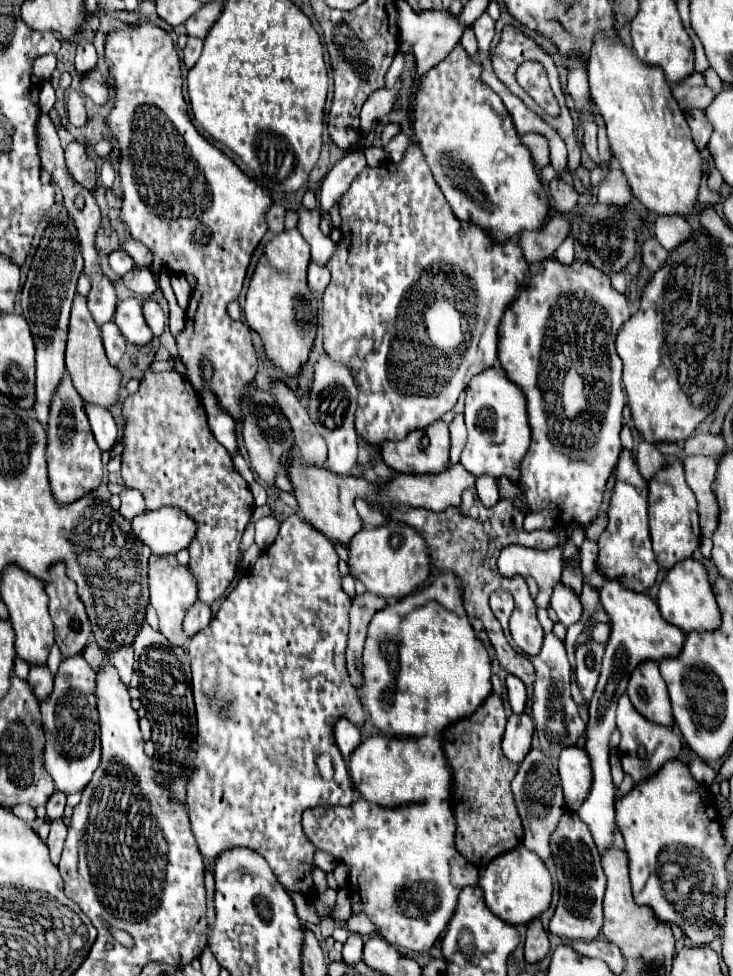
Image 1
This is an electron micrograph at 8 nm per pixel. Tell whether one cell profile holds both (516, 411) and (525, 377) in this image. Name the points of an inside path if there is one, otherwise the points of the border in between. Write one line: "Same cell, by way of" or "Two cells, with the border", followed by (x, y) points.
Two cells, with the border (498, 365), (502, 366), (502, 369), (506, 372), (506, 377), (520, 387), (526, 396), (527, 414), (531, 429), (531, 443), (528, 449)

